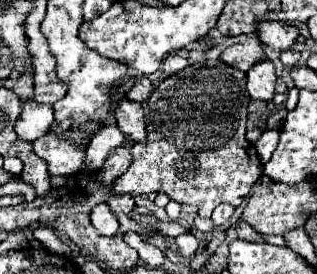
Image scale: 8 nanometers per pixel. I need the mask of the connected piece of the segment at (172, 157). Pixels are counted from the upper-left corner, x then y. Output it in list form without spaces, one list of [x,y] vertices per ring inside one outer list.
[[[223,61],[191,63],[173,77],[161,81],[145,103],[147,145],[131,147],[131,167],[111,185],[111,195],[167,193],[177,203],[199,207],[195,227],[211,233],[211,213],[219,203],[239,207],[261,177],[261,159],[245,139],[247,89],[245,73]]]

